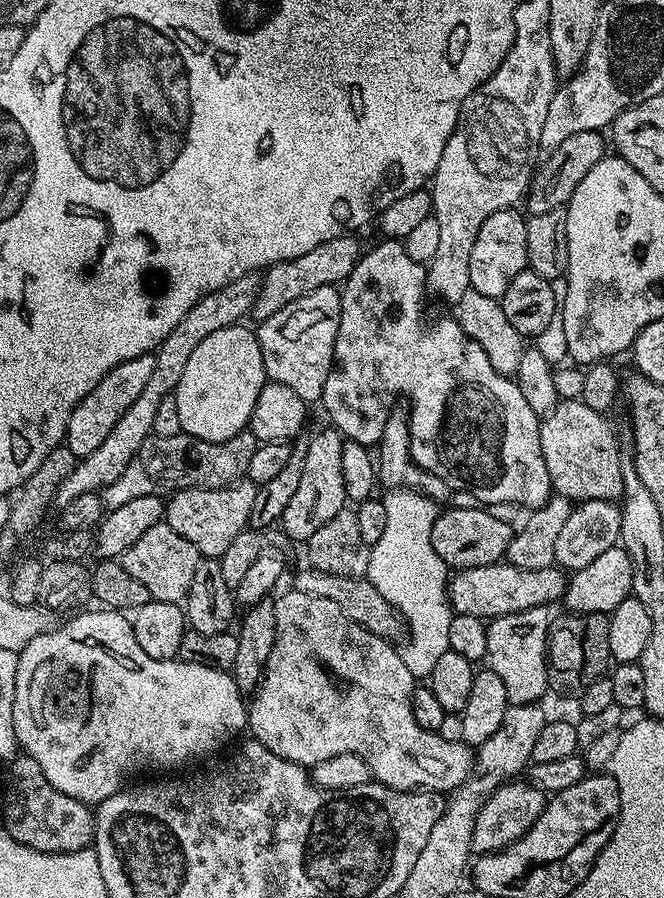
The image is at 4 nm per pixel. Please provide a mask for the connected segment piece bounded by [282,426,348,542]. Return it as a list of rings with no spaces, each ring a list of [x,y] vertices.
[[[328,426],[325,432],[311,437],[306,446],[306,458],[302,462],[302,479],[298,482],[298,491],[284,511],[282,529],[292,540],[307,540],[320,529],[334,514],[338,514],[346,507],[348,495],[346,486],[342,486],[342,446],[344,437],[336,431],[335,427]]]

